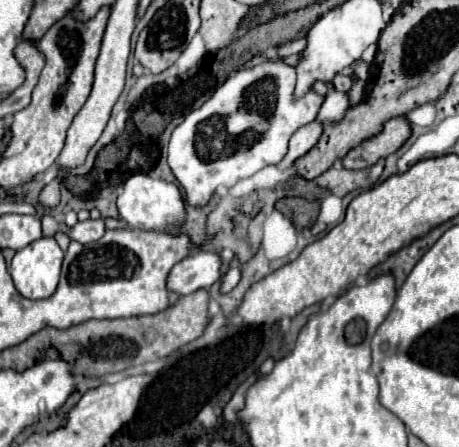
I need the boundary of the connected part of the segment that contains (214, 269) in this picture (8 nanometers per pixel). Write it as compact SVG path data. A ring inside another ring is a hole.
M200 250L172 268L168 288L174 294L192 294L202 288L208 290L220 280L220 270L222 256L214 250Z

